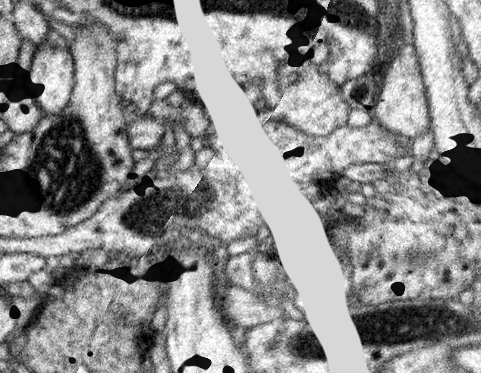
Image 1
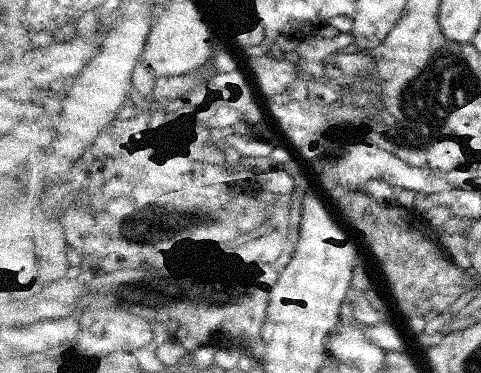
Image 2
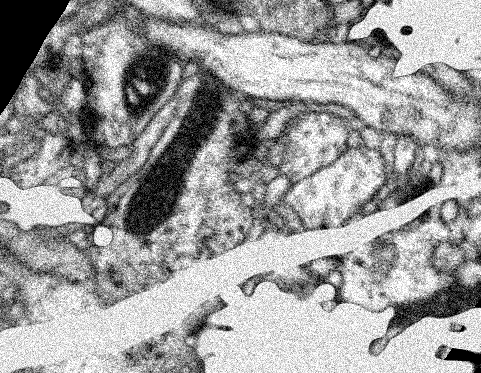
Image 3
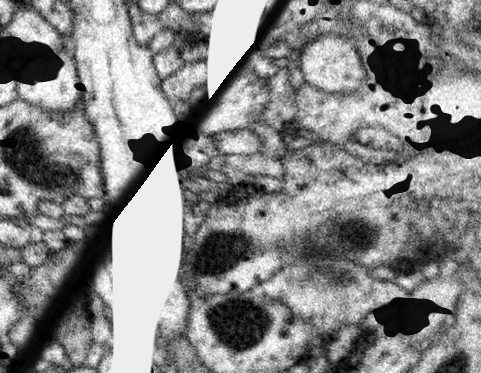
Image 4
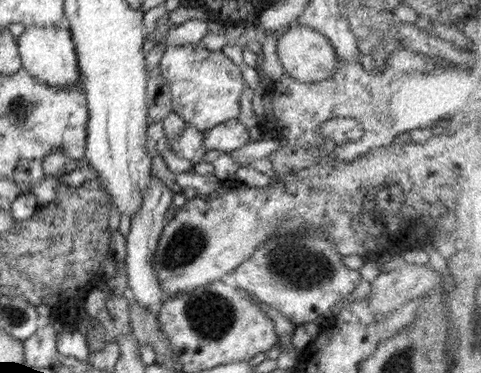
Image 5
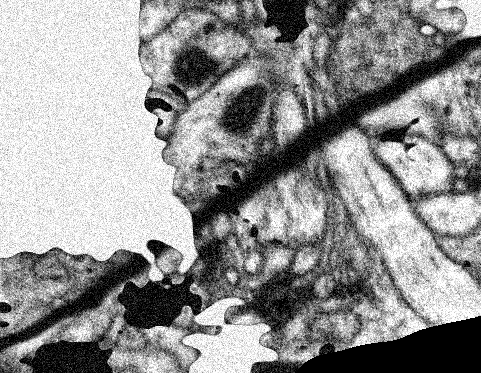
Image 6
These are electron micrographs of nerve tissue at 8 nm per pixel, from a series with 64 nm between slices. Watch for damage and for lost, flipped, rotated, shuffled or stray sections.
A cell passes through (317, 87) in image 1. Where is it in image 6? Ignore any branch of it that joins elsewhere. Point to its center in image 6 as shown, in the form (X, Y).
(274, 200)

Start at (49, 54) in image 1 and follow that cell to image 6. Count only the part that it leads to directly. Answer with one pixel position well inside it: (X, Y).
(422, 168)

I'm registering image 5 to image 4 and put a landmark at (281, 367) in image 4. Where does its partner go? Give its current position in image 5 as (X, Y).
(254, 353)

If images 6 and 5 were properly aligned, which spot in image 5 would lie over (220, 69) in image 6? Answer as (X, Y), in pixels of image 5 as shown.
(187, 306)

